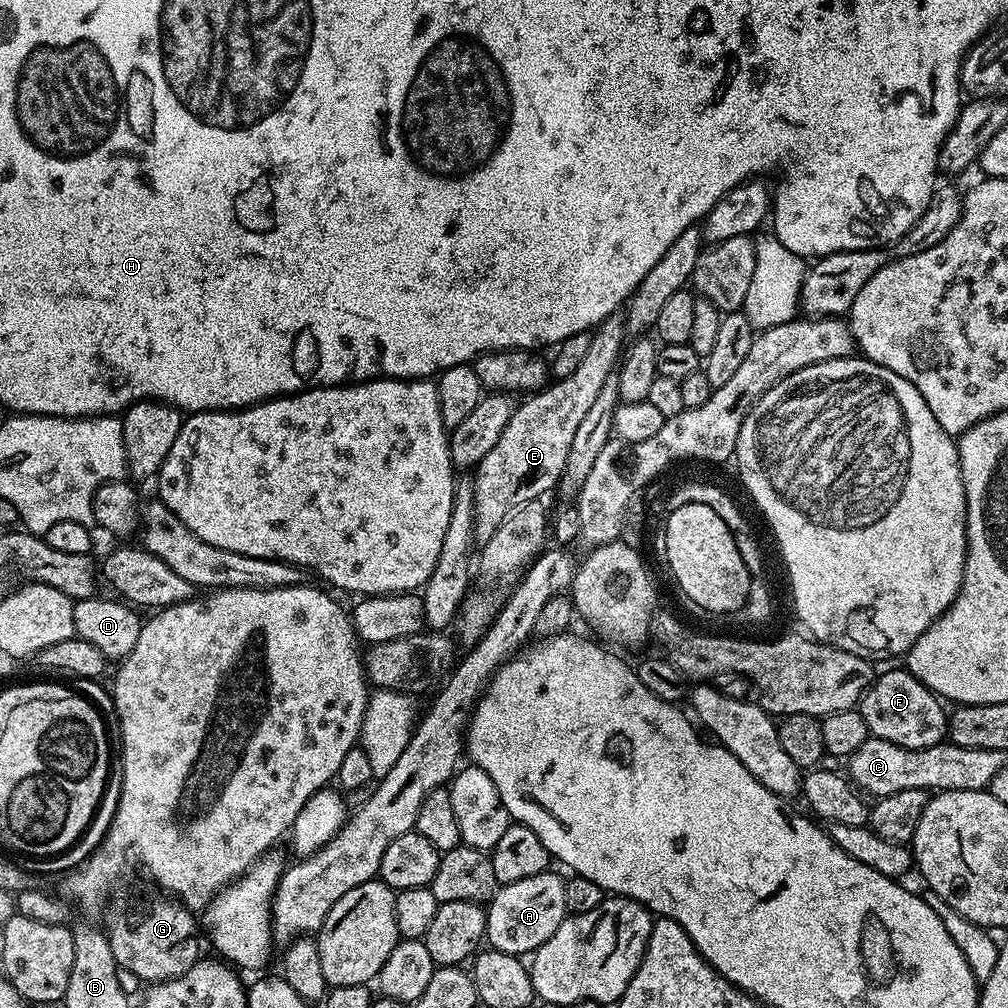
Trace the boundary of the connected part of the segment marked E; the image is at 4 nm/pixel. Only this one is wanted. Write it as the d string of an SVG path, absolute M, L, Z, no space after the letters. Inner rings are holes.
M617 312L610 316L607 316L600 325L597 325L595 330L591 333L591 340L589 349L586 350L586 355L582 358L582 363L579 365L573 374L568 375L564 379L553 381L550 385L542 388L539 392L533 393L530 397L527 397L525 403L519 403L516 407L516 412L511 416L510 422L506 424L506 429L503 430L502 435L498 438L497 445L494 446L494 449L490 450L489 454L486 454L486 458L482 460L480 464L477 465L473 480L475 482L475 539L477 545L484 545L492 538L492 536L496 533L496 530L500 528L500 524L504 522L504 520L513 513L513 511L517 510L521 504L529 503L532 500L541 499L545 497L545 493L553 490L559 485L559 481L562 473L564 472L566 458L569 457L570 454L570 445L574 442L575 431L578 430L579 423L582 422L582 419L586 418L586 413L592 406L594 406L594 401L598 398L598 391L602 390L602 386L605 385L606 378L608 376L613 375L619 360L621 359L624 345L622 346L624 340L626 341L626 331L627 331L627 323L626 318L623 313Z

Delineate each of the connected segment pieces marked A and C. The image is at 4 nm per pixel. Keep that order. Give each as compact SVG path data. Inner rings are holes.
M549 870L534 874L531 878L521 878L518 882L499 885L495 896L486 904L487 943L497 952L521 958L541 948L546 938L550 938L550 934L558 930L564 917L569 915L566 910L564 882L563 875L559 876L555 870Z
M870 738L866 742L862 742L862 746L858 746L858 750L854 750L852 756L847 757L846 764L848 764L846 772L853 785L861 793L872 798L879 798L898 794L898 790L935 790L936 792L984 790L991 785L994 774L998 774L998 770L1005 768L1006 756L1005 753L998 750L974 750L951 742L935 744L929 748L907 748L898 746L894 742Z

